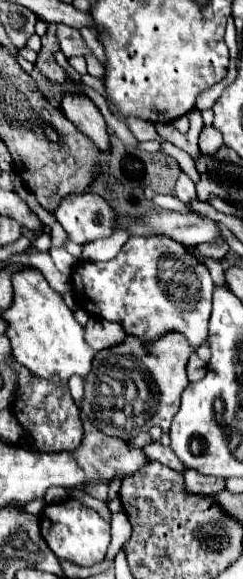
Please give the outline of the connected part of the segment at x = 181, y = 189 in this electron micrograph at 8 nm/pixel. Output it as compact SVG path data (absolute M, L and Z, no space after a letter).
M180 170L180 174L178 174L178 180L176 180L176 188L174 188L174 192L176 192L176 196L178 196L180 200L184 200L184 202L196 198L194 182L190 180L190 176L188 176L184 170Z

